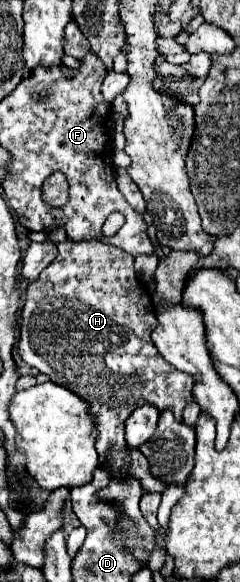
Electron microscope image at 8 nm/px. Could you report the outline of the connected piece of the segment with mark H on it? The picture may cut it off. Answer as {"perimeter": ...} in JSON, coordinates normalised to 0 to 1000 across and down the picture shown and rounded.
{"perimeter":[[[275,411],[267,418],[242,421],[233,445],[175,466],[167,479],[150,486],[125,486],[108,497],[92,545],[83,545],[83,586],[75,586],[75,607],[125,631],[150,631],[167,641],[192,641],[217,658],[292,668],[342,689],[367,692],[375,713],[408,737],[400,775],[425,785],[433,799],[450,792],[450,775],[467,785],[467,802],[442,799],[442,806],[467,813],[475,823],[442,840],[417,844],[417,851],[450,854],[458,861],[508,871],[517,892],[500,895],[500,905],[517,912],[517,930],[533,933],[533,943],[592,967],[617,964],[617,954],[642,943],[642,919],[633,905],[608,899],[575,871],[583,854],[600,847],[575,823],[558,820],[542,820],[533,826],[500,823],[500,806],[533,796],[517,720],[533,720],[533,713],[600,692],[633,692],[667,706],[717,703],[733,720],[750,720],[775,692],[800,682],[800,665],[808,665],[800,644],[733,637],[725,631],[683,624],[675,610],[650,603],[625,582],[633,562],[650,562],[650,545],[633,538],[633,510],[608,490],[583,486],[558,473],[558,442],[408,411],[367,411],[367,414]]]}

